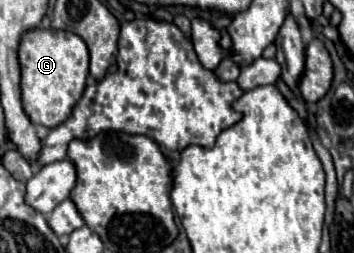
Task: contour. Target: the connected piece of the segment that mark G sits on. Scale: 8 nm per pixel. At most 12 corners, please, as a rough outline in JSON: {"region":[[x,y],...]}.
{"region":[[72,31],[20,41],[22,105],[54,129],[80,101],[88,47]]}

